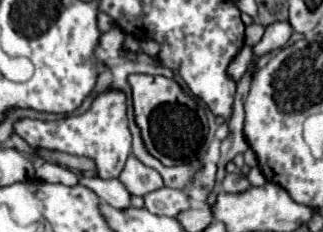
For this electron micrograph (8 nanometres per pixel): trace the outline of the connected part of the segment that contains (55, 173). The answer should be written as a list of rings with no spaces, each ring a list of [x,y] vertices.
[[[41,163],[37,167],[37,179],[41,179],[43,183],[61,183],[67,187],[73,187],[79,183],[79,177],[73,171],[55,163]]]

